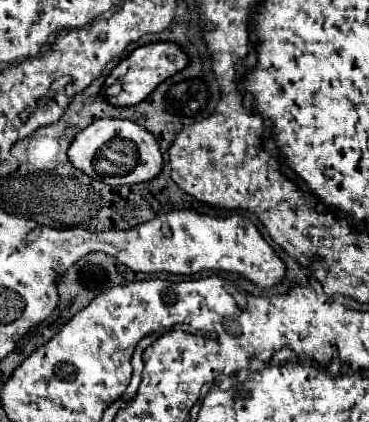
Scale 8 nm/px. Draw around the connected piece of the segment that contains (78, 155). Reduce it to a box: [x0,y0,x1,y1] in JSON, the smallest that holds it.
[67,119,163,185]

